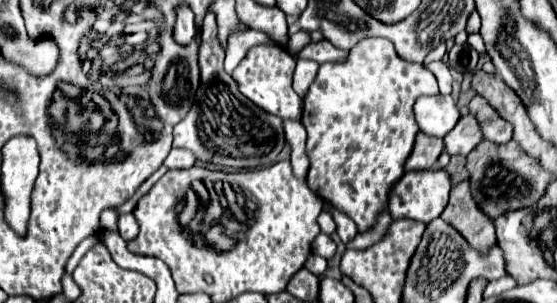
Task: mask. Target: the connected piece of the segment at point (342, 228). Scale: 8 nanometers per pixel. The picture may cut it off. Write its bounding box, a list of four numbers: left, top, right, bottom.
[329,209,357,243]

